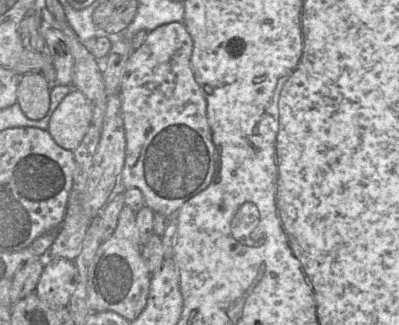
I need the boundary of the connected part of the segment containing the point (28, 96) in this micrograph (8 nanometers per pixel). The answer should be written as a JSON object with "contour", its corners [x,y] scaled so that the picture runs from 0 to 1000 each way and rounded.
{"contour":[[[100,222],[48,234],[43,314],[68,363],[98,369],[115,357],[125,326],[125,280]]]}

